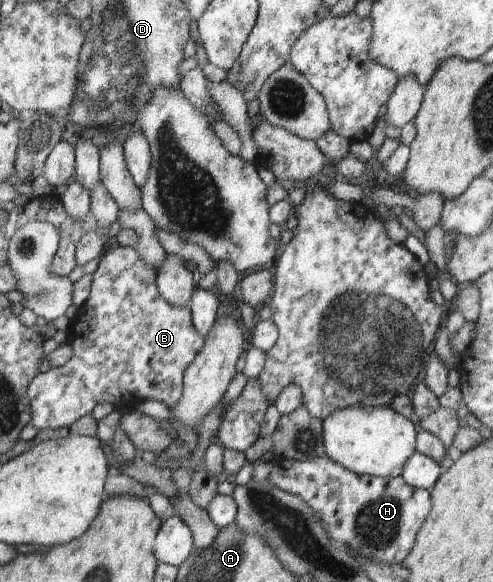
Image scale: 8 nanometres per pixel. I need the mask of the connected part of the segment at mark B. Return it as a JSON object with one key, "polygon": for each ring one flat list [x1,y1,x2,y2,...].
{"polygon":[[119,246,115,249,110,249,106,254,99,257,99,266,94,273,94,279,92,280,90,294,83,303,82,306,87,307,87,321,84,327,87,329,79,330,78,321,72,320,70,330,68,333,68,340,66,343,71,345,73,354,70,361,66,362,59,368,52,368,51,370,39,373,30,382,27,389,28,399,30,402,30,425,36,427,36,429,60,429,60,427,70,427,74,421,84,417,84,415,90,415,92,409,96,407,97,403,104,403,108,401,112,403,116,408,122,407,122,401,126,401,126,405,130,405,130,401,144,401,146,399,153,399,166,404,166,407,173,408,177,402,180,401,183,392,183,375,186,368,194,361,194,358,200,353,203,348,205,339,194,329,193,319,190,313,188,313,188,307,186,306,173,306,170,305,157,290,156,278,157,271,146,265,142,258,138,255,138,252,134,248]]}

